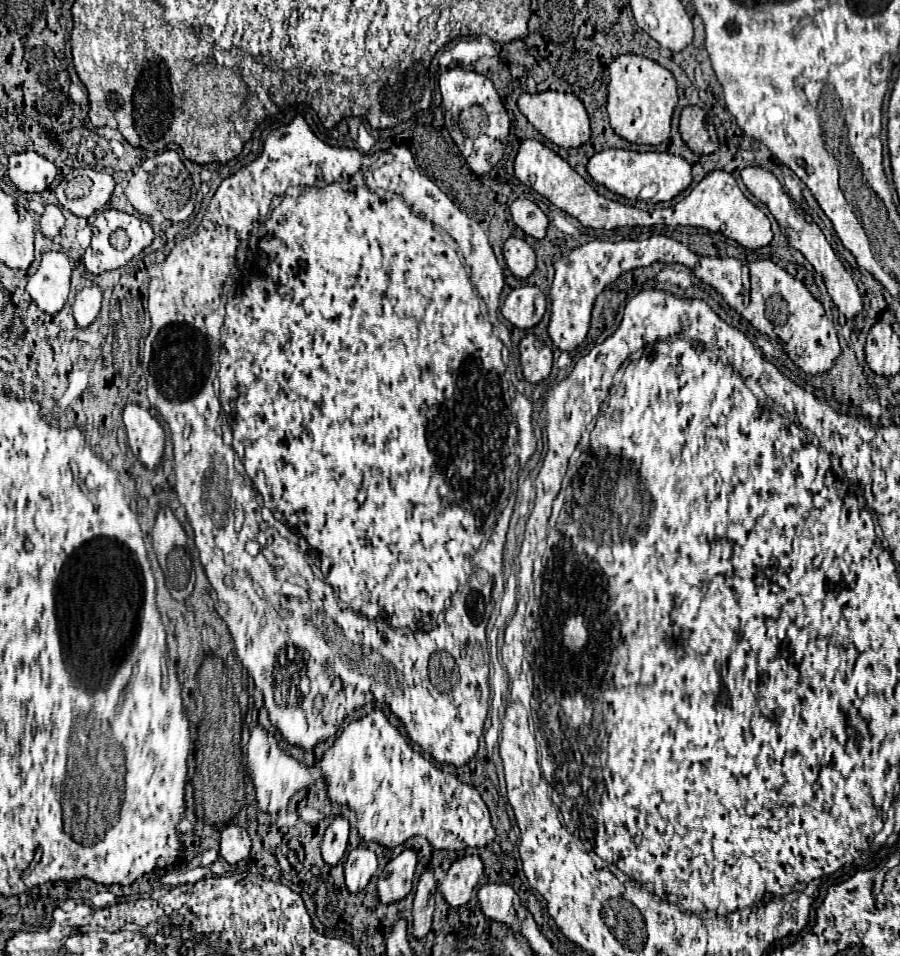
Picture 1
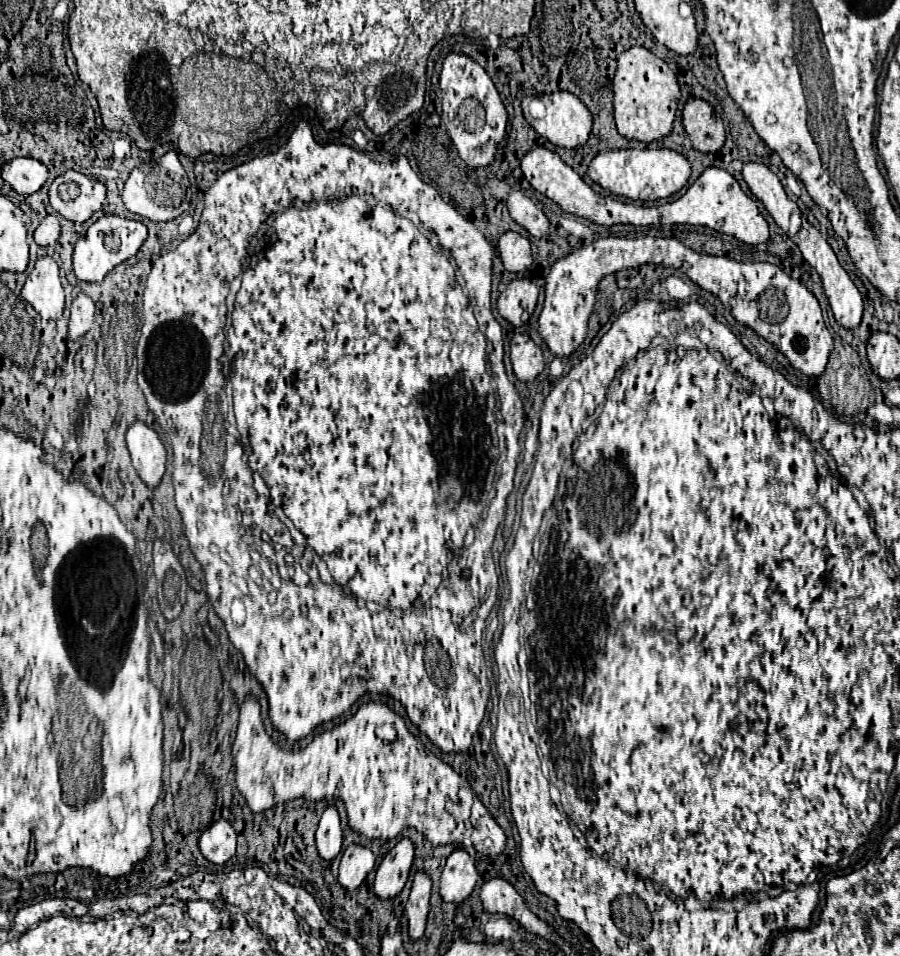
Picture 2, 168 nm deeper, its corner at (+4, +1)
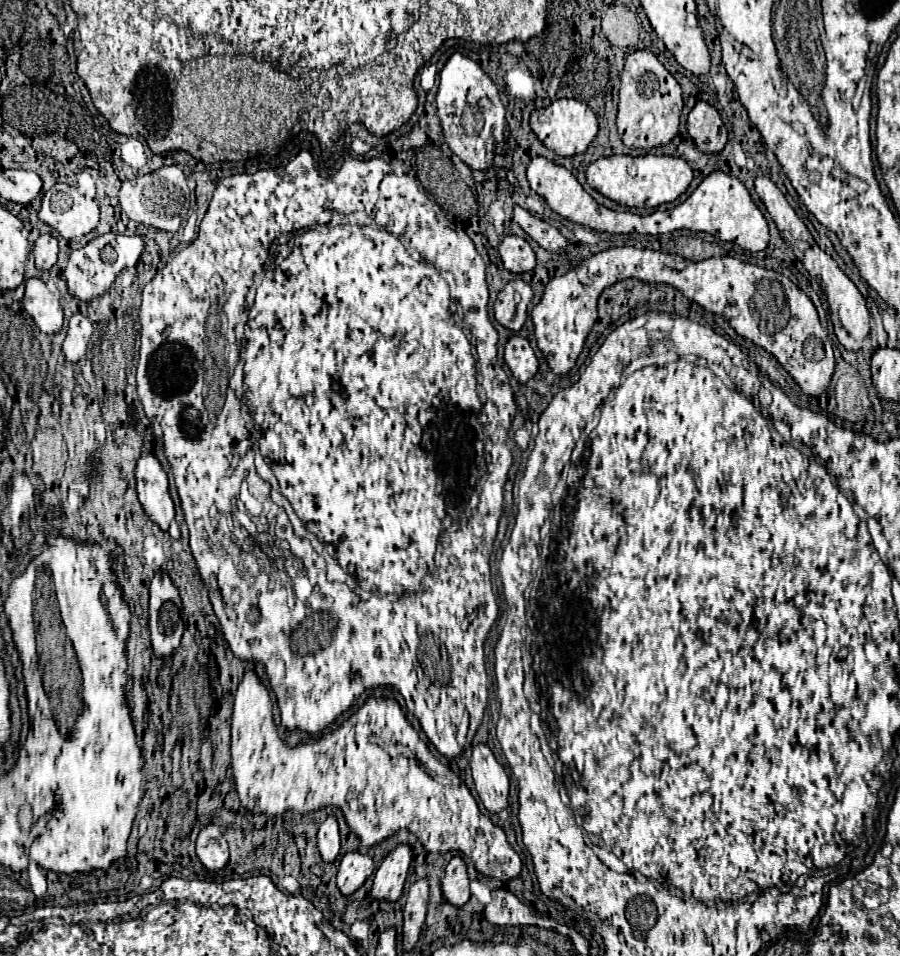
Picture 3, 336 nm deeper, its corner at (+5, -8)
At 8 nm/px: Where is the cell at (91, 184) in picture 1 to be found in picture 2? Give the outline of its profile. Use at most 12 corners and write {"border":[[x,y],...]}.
{"border":[[69,170],[49,186],[49,202],[71,222],[105,204],[105,184]]}

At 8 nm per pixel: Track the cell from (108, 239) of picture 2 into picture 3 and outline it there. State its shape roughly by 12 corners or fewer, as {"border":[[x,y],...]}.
{"border":[[106,233],[70,253],[68,291],[92,301],[136,265],[138,235]]}

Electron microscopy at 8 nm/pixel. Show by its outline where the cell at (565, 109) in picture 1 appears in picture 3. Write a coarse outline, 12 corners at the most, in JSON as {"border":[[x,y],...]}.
{"border":[[558,99],[530,127],[554,153],[584,153],[598,133],[592,109]]}

